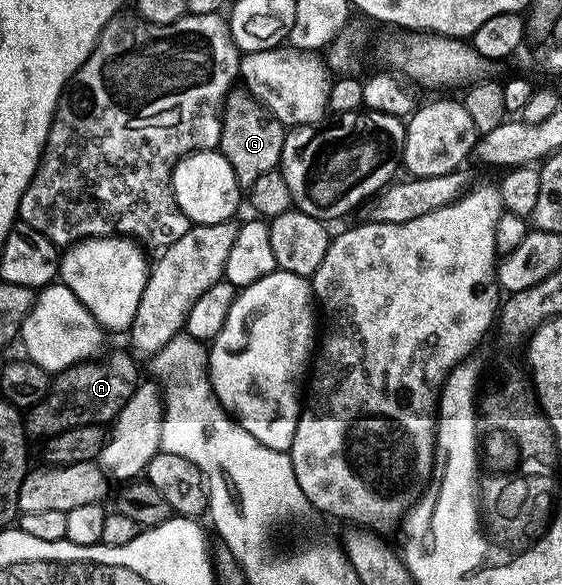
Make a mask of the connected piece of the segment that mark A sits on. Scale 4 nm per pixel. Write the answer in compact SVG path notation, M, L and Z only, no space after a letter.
M130 353L109 354L102 360L78 362L54 375L46 396L26 411L28 435L35 437L36 434L36 439L42 440L78 426L114 422L121 408L125 408L135 389L141 385L141 377L139 378L139 370L135 367L136 359Z

